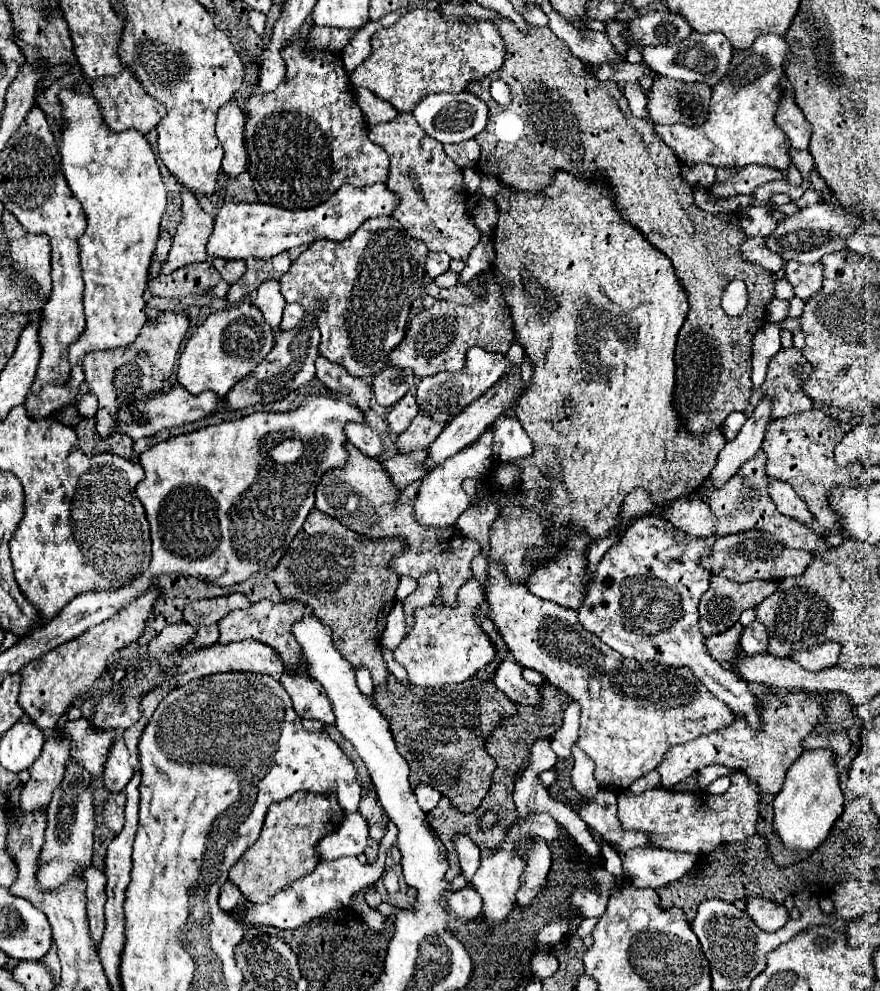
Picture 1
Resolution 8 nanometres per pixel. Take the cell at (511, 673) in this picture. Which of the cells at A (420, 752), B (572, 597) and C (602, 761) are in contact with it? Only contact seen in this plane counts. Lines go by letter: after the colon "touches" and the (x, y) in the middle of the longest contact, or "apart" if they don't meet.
A: touches (501, 691)
B: apart
C: touches (514, 658)

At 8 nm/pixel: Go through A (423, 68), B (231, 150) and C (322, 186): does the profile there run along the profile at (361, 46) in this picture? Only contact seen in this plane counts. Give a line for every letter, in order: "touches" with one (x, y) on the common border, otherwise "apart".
A: touches (370, 40)
B: apart
C: touches (343, 66)

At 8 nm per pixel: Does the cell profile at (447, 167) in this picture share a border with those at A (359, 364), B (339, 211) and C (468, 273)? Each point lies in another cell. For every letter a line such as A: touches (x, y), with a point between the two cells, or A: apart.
A: touches (409, 233)
B: touches (397, 194)
C: touches (472, 248)

